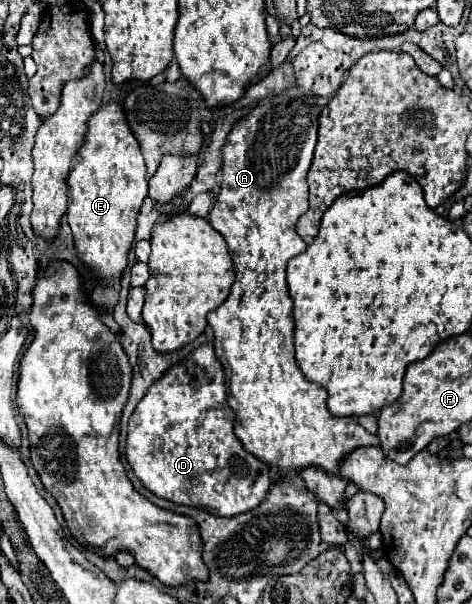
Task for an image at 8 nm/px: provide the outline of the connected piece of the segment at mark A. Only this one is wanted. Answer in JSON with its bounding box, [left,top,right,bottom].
[207,87,379,475]

